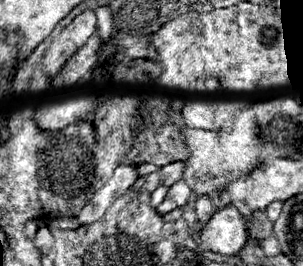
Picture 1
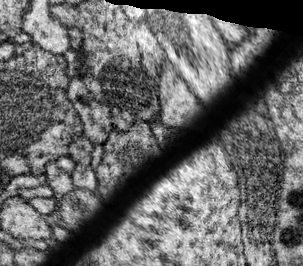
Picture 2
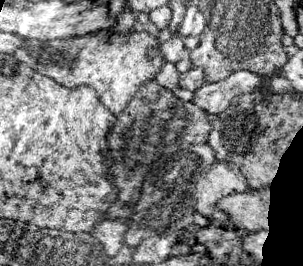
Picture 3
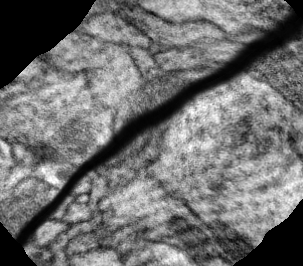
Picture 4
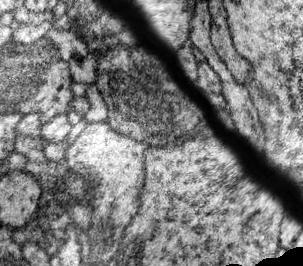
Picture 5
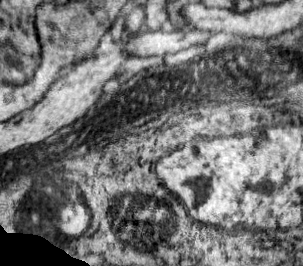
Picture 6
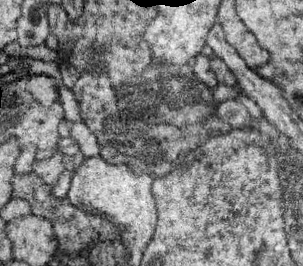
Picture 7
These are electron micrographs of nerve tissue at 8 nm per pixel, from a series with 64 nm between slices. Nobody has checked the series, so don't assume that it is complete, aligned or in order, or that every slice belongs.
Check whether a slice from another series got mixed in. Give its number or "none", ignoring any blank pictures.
6

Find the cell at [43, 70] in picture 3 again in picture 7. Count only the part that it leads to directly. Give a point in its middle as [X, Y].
[125, 198]

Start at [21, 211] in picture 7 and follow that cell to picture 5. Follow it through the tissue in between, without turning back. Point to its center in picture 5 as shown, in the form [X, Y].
[14, 162]

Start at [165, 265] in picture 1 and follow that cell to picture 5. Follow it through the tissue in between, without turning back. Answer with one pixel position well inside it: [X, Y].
[29, 125]

